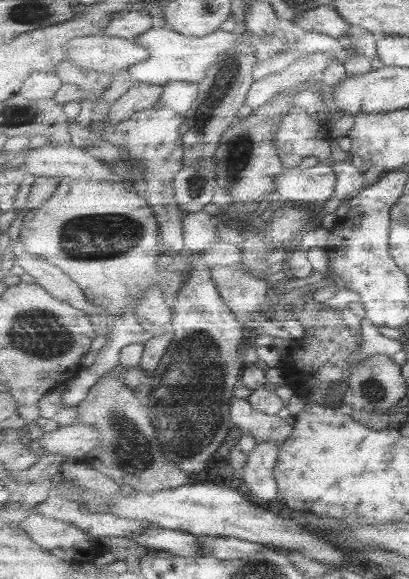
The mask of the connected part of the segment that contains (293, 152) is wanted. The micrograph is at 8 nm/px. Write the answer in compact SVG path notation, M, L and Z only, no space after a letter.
M293 106L282 116L282 123L278 126L274 141L285 169L297 168L307 156L314 156L319 162L330 160L334 140L332 132L327 124L315 122L305 109Z

